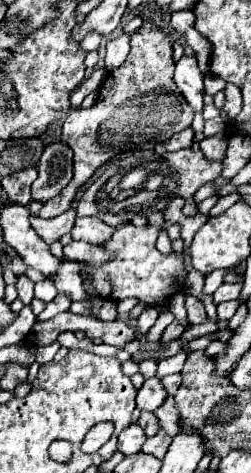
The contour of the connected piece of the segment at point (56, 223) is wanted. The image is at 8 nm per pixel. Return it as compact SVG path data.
M70 207L68 211L64 211L62 215L58 217L52 217L52 219L40 219L40 217L34 217L30 215L30 223L32 227L36 229L36 233L50 245L52 241L58 241L62 235L70 233L72 227L74 227L74 221L76 221L76 209Z

